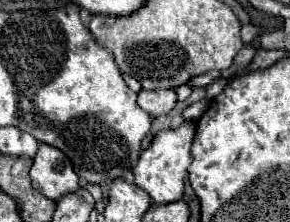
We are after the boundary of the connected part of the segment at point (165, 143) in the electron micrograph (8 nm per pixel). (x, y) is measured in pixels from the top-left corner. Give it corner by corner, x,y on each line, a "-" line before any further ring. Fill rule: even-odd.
182,121
178,127
160,131
150,147
146,151
142,151
138,163
134,165
132,173
134,173
134,183
144,189
154,203
164,205
164,203
174,203
182,197
184,193
184,179
188,175
188,165
192,163
192,155
190,155
190,147
192,147
192,139
194,139
194,123

